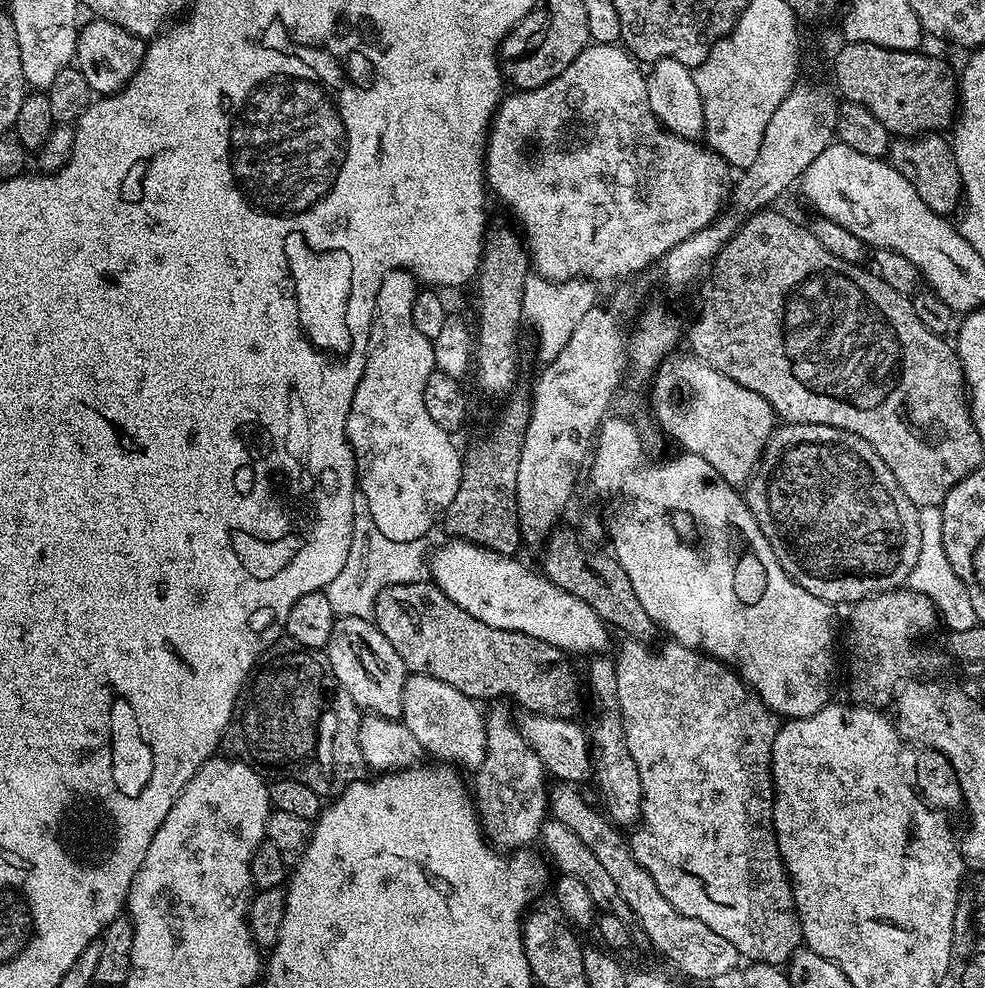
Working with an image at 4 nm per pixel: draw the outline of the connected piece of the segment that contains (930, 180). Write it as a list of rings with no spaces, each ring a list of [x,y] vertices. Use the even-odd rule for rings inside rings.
[[[917,134],[893,139],[888,145],[886,159],[898,170],[898,174],[902,174],[902,178],[906,178],[906,182],[910,182],[910,186],[914,186],[914,190],[918,190],[918,198],[922,198],[930,210],[952,214],[952,211],[957,211],[956,203],[961,203],[964,187],[951,143],[942,137],[940,134]]]

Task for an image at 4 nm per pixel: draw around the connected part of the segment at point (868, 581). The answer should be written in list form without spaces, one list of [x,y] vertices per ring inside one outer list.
[[[785,423],[777,427],[769,438],[768,445],[764,448],[760,463],[756,465],[747,484],[743,485],[742,495],[744,501],[748,503],[750,514],[754,514],[762,534],[766,534],[766,538],[772,541],[772,549],[782,570],[786,570],[786,574],[790,574],[790,578],[794,578],[794,582],[798,582],[802,590],[810,590],[814,598],[822,598],[827,604],[851,606],[862,598],[874,595],[875,592],[891,592],[893,588],[901,587],[907,581],[910,570],[914,570],[914,562],[918,562],[918,554],[922,546],[920,509],[914,502],[910,502],[910,498],[906,498],[906,494],[902,494],[894,474],[890,474],[886,462],[878,458],[874,446],[858,438],[858,434],[850,434],[846,430],[838,430],[834,426],[822,426],[821,424]]]

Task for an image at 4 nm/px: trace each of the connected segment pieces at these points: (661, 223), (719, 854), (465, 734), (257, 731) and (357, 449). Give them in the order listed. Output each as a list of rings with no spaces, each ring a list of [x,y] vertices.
[[[589,43],[587,48],[580,51],[578,58],[574,58],[574,62],[570,62],[570,66],[566,66],[566,70],[558,74],[558,78],[537,88],[513,91],[513,96],[505,95],[501,99],[492,118],[492,126],[488,130],[488,149],[484,151],[486,188],[491,195],[493,192],[498,199],[505,200],[512,207],[517,220],[515,223],[526,241],[531,267],[546,280],[560,281],[576,277],[587,278],[589,281],[616,280],[619,276],[640,271],[647,264],[655,265],[670,249],[678,246],[678,242],[686,242],[690,234],[696,234],[698,230],[702,230],[702,226],[715,220],[729,199],[730,189],[734,184],[733,169],[711,147],[703,143],[696,144],[700,142],[668,131],[650,108],[646,94],[647,85],[645,69],[619,43]]]
[[[625,639],[625,644],[620,648],[620,657],[615,657],[616,670],[616,707],[621,722],[624,724],[624,741],[630,750],[630,758],[634,758],[634,766],[638,766],[638,778],[642,778],[642,792],[644,801],[640,807],[638,823],[631,829],[626,843],[629,852],[641,866],[654,878],[654,886],[670,902],[675,912],[681,912],[686,918],[694,918],[706,922],[714,934],[726,938],[730,946],[748,962],[758,964],[783,965],[797,948],[802,944],[800,931],[800,916],[796,912],[796,903],[792,897],[792,883],[788,880],[788,871],[778,850],[776,831],[772,807],[776,791],[772,781],[772,751],[774,738],[778,734],[781,721],[772,709],[761,702],[759,696],[740,679],[739,675],[727,664],[716,660],[712,656],[705,656],[703,652],[695,652],[675,642],[667,642],[661,648],[651,652],[649,645],[642,640]]]
[[[411,673],[403,687],[403,710],[400,718],[410,734],[418,738],[425,753],[430,752],[442,759],[439,761],[449,765],[476,770],[484,761],[488,749],[484,729],[486,718],[479,708],[477,701],[454,689],[449,683],[430,678],[429,675]]]
[[[281,638],[275,644],[271,644],[260,655],[260,659],[257,660],[252,668],[252,673],[250,673],[248,680],[244,683],[244,689],[238,694],[232,717],[226,726],[223,738],[220,739],[220,748],[225,757],[241,760],[244,764],[249,764],[251,768],[263,770],[265,773],[276,772],[272,774],[277,777],[285,776],[286,778],[294,778],[294,782],[306,782],[306,786],[310,786],[310,790],[314,790],[321,798],[335,798],[341,792],[346,791],[354,781],[365,779],[366,776],[366,765],[362,758],[362,746],[358,746],[358,730],[360,729],[361,719],[361,709],[356,707],[356,704],[350,698],[350,694],[346,694],[346,690],[338,682],[327,655],[321,649],[307,648],[293,640]]]
[[[395,268],[382,278],[382,286],[378,286],[376,309],[372,315],[362,378],[358,382],[358,390],[354,390],[346,422],[348,441],[356,459],[359,495],[366,498],[374,526],[378,526],[386,538],[394,538],[394,542],[423,541],[424,535],[435,524],[437,527],[450,502],[454,502],[454,494],[458,494],[462,467],[462,452],[456,449],[453,437],[442,426],[438,426],[426,410],[426,378],[430,378],[437,367],[432,341],[416,329],[410,311],[414,307],[417,291],[418,281],[409,269]]]

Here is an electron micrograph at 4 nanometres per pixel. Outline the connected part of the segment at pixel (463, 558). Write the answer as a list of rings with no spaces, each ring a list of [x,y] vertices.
[[[448,538],[445,541],[433,556],[431,553],[431,583],[437,584],[446,598],[450,598],[450,602],[462,606],[466,614],[474,614],[478,622],[486,622],[486,626],[494,626],[498,630],[521,632],[530,638],[538,638],[550,646],[560,648],[565,654],[602,650],[607,646],[609,627],[592,607],[573,592],[562,590],[539,571],[531,572],[516,556],[503,556],[500,552],[459,538]]]

